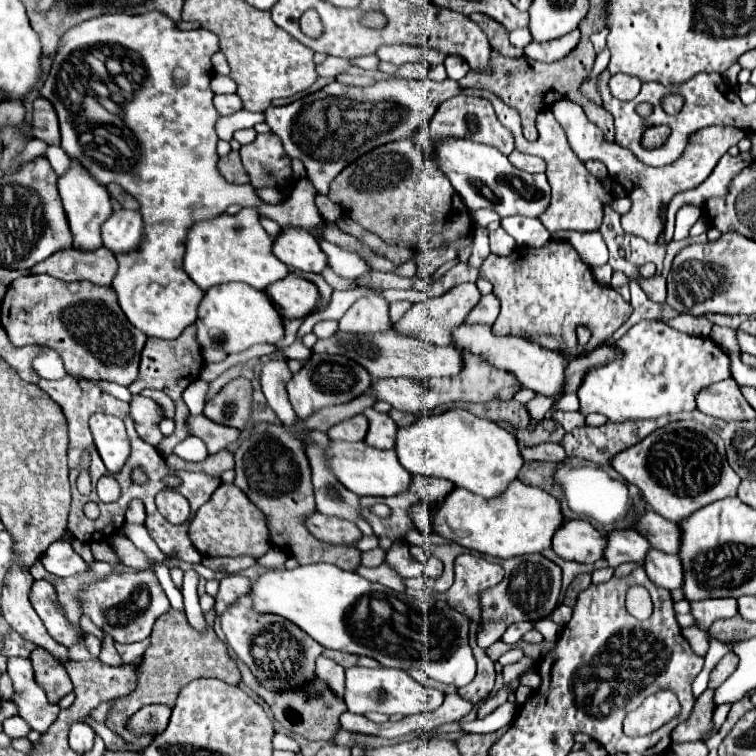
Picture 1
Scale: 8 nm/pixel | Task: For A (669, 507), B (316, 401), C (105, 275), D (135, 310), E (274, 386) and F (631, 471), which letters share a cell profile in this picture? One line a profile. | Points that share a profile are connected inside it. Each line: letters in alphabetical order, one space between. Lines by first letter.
A F
B
C
D
E

